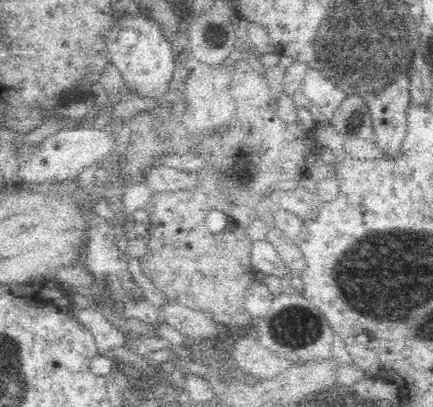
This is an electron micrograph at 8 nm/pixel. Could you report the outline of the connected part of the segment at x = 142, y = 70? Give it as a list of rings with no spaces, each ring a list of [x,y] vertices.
[[[135,16],[135,18],[123,18],[121,24],[117,22],[109,32],[107,32],[106,52],[113,58],[113,64],[117,70],[121,70],[125,84],[131,84],[135,96],[143,98],[153,98],[158,102],[163,102],[167,94],[167,86],[171,82],[171,74],[175,70],[174,49],[172,43],[165,40],[166,36],[157,26],[157,22],[149,20],[147,16]]]

